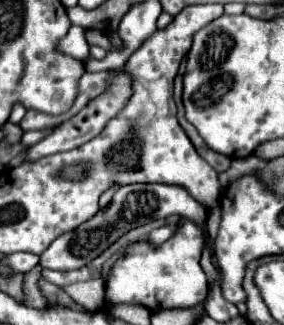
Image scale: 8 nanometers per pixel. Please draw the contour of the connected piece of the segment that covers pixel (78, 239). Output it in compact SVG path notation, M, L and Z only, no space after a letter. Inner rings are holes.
M150 183L122 185L114 193L108 207L100 209L94 215L94 219L84 221L78 229L72 229L70 233L64 233L56 241L52 241L52 245L40 255L40 267L54 269L54 271L80 269L82 265L88 265L94 257L104 253L114 241L118 241L130 229L146 225L154 219L164 219L168 215L180 215L180 217L188 217L192 221L202 223L206 219L206 209L202 209L202 205L198 205L198 201L194 201L186 193L186 189L176 185L150 185Z

